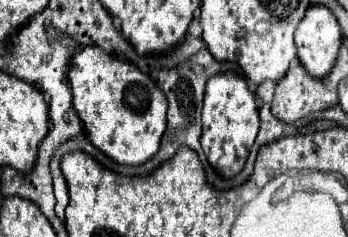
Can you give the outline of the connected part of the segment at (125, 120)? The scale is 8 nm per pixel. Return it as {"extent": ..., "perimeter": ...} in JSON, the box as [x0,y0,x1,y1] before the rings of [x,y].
{"extent":[68,46,168,166],"perimeter":[[[86,46],[72,56],[68,80],[84,132],[98,150],[118,164],[130,166],[144,164],[158,152],[160,138],[166,130],[168,104],[158,84],[140,72],[136,64],[108,54],[98,46]]]}

